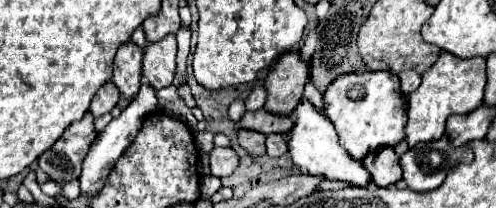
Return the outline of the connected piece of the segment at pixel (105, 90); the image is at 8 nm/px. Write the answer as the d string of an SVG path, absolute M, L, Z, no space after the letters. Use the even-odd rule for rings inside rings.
M107 81L107 83L95 93L89 111L91 111L95 117L105 115L105 113L111 113L111 109L117 105L117 99L119 99L119 89L117 89L111 81Z

